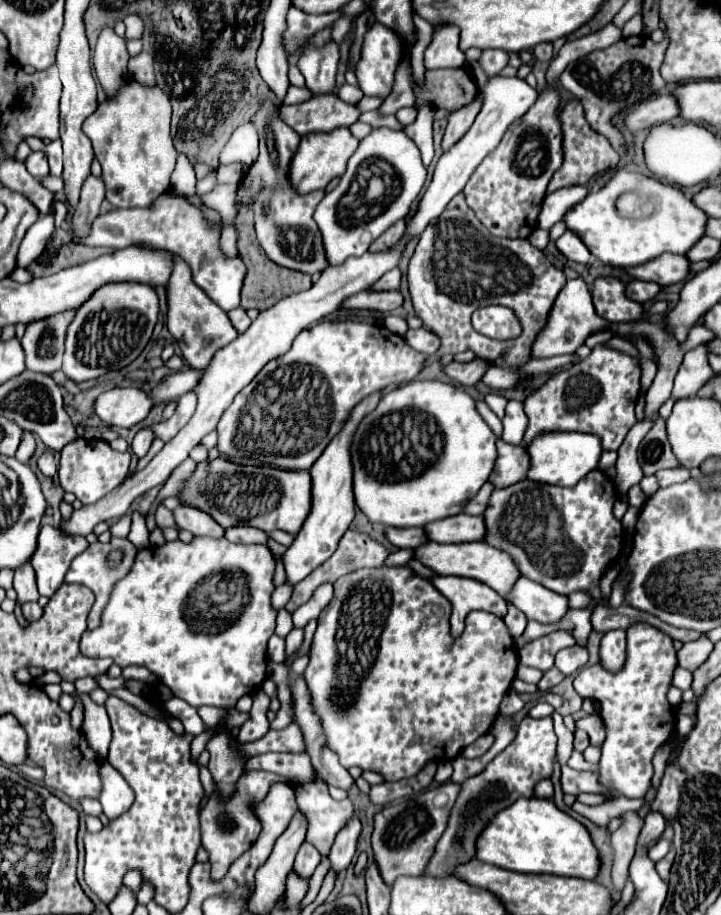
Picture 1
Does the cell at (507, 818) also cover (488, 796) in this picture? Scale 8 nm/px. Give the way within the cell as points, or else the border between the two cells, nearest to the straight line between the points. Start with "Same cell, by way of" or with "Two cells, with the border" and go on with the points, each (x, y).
Two cells, with the border (482, 831), (482, 829), (486, 828), (486, 823), (489, 823), (490, 819), (493, 819), (498, 811), (509, 807), (520, 797), (526, 798)

